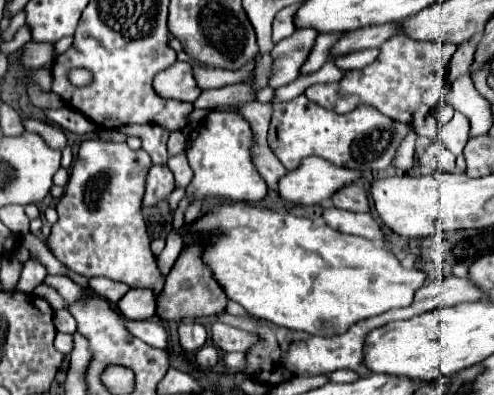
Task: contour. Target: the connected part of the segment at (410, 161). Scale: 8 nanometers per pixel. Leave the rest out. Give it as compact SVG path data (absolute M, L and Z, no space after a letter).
M411 131L405 135L405 141L401 141L399 149L397 149L397 157L393 159L393 167L397 171L409 173L415 167L415 157L413 157L413 149L415 149L415 137L417 133Z

